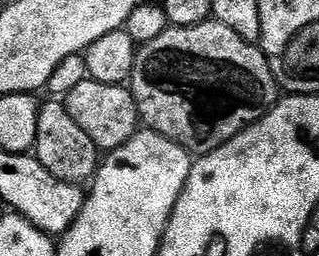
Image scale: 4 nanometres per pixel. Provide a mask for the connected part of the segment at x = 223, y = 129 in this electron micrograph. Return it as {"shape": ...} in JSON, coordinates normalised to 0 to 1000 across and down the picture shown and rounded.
{"shape":[[[649,78],[621,102],[549,102],[489,141],[489,156],[442,168],[401,336],[433,410],[436,465],[608,609],[690,578],[755,508],[821,465],[878,391],[878,340],[818,191],[740,141],[727,109],[680,78]]]}

